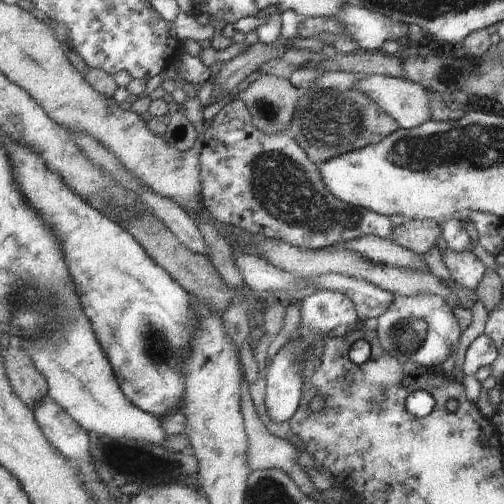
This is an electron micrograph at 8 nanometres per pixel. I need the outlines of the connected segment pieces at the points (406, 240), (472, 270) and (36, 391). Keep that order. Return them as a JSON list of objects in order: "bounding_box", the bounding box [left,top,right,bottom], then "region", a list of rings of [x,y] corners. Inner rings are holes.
[{"bounding_box":[389,220,441,254],"region":[[[409,220],[393,230],[389,236],[391,242],[415,252],[415,254],[427,254],[431,248],[437,246],[437,240],[441,236],[439,220]]]},{"bounding_box":[443,252,485,294],"region":[[[449,252],[443,260],[443,264],[447,266],[451,278],[455,280],[455,284],[459,288],[469,290],[471,294],[477,294],[477,286],[485,274],[485,266],[481,264],[481,260],[477,260],[473,256],[473,252]]]},{"bounding_box":[3,344,51,410],"region":[[[11,344],[7,350],[3,350],[3,356],[13,390],[29,408],[35,410],[35,406],[49,396],[51,386],[47,378],[37,370],[35,360],[27,354],[27,350],[19,348],[17,344]]]}]

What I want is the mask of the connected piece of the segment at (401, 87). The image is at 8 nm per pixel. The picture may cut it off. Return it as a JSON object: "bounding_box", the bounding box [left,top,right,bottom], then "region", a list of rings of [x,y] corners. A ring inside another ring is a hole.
{"bounding_box":[351,74,431,130],"region":[[[359,74],[359,80],[353,82],[351,90],[369,96],[385,114],[397,122],[399,130],[413,130],[431,118],[427,90],[411,80],[381,74]]]}

